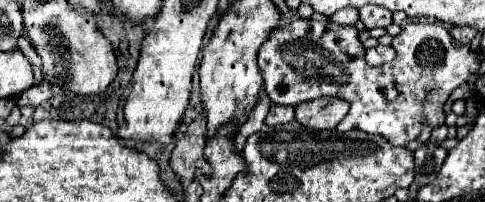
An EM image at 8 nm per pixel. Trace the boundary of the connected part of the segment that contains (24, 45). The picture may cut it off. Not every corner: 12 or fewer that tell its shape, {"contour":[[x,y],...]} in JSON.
{"contour":[[20,38],[18,50],[32,62],[34,82],[44,84],[42,60],[30,38]]}

